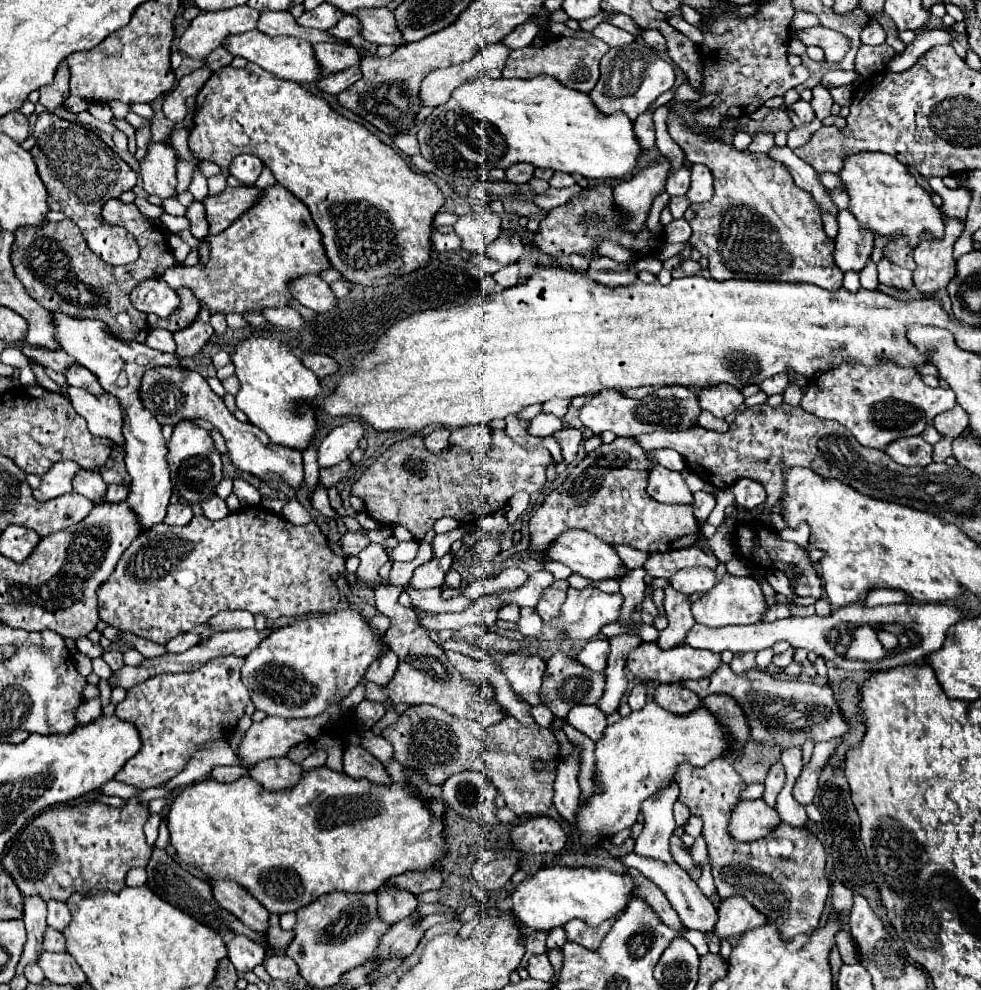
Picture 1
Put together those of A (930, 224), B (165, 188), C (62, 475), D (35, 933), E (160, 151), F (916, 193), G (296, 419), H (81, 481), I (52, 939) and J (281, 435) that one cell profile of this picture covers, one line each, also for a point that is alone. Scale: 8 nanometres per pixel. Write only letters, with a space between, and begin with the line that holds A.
A F
B E
C
D
G J
H
I

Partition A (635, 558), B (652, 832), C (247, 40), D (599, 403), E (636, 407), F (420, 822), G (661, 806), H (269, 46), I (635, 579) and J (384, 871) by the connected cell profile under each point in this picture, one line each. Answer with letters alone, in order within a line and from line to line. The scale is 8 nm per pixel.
A
B G
C H
D E
F J
I

